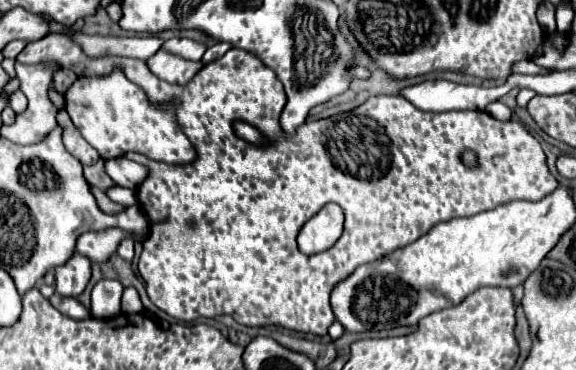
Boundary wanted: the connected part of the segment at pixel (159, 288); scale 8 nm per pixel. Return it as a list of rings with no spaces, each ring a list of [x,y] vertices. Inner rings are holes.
[[[49,33],[47,37],[29,43],[17,55],[17,61],[27,65],[55,63],[61,69],[75,71],[79,77],[105,77],[113,73],[113,69],[121,69],[131,83],[139,85],[151,97],[151,101],[163,103],[179,99],[177,119],[183,133],[197,149],[197,161],[189,165],[167,165],[139,153],[127,153],[125,157],[149,169],[147,179],[135,193],[139,207],[151,221],[149,237],[143,243],[143,253],[139,257],[139,273],[145,279],[149,299],[161,311],[181,322],[227,313],[243,325],[275,323],[303,333],[325,333],[335,321],[329,293],[359,265],[377,261],[379,257],[417,241],[433,225],[449,221],[455,215],[477,215],[513,199],[539,201],[559,185],[547,167],[541,143],[521,121],[499,121],[485,111],[469,109],[425,113],[399,95],[369,97],[361,107],[349,113],[306,121],[295,135],[287,135],[281,127],[273,127],[273,117],[281,117],[283,101],[287,99],[283,85],[273,69],[265,67],[259,57],[245,49],[231,49],[221,59],[207,63],[205,69],[201,69],[185,87],[157,79],[139,59],[113,55],[91,59],[79,43],[61,33]],[[235,121],[245,121],[257,127],[270,145],[255,146],[237,137],[233,129]],[[465,151],[475,153],[475,167],[463,163],[461,155]],[[333,155],[341,155],[341,159],[383,161],[383,173],[359,179],[347,169],[339,169]],[[325,203],[341,203],[345,215],[343,235],[331,249],[303,255],[297,249],[297,233]]]

